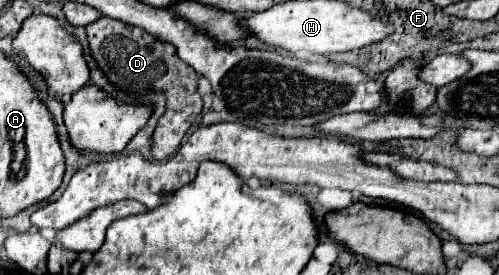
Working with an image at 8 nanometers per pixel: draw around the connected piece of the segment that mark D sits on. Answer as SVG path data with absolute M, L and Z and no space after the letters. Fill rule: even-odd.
M102 16L94 24L86 26L86 34L90 40L92 56L96 58L100 70L110 78L118 88L138 92L138 90L164 90L166 92L166 114L160 118L152 136L152 154L162 160L168 158L178 146L188 128L196 122L202 112L202 98L198 94L198 78L196 70L182 62L176 54L176 48L170 42L162 42L156 36L150 36L144 30L138 30L130 24L122 24L120 20Z

